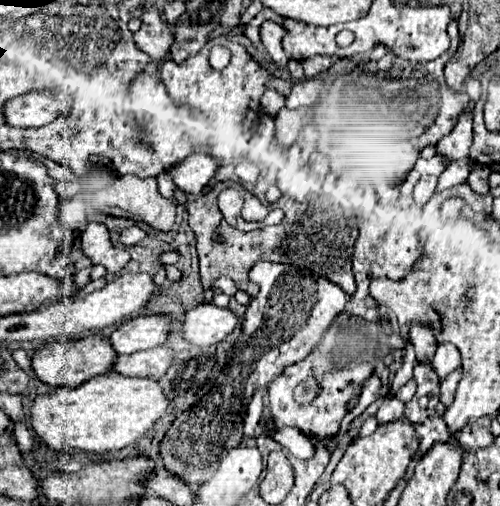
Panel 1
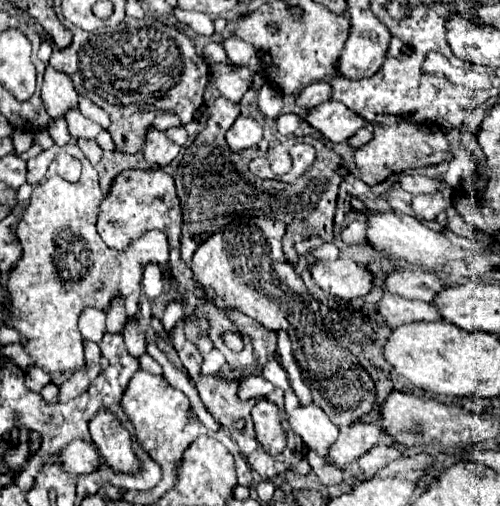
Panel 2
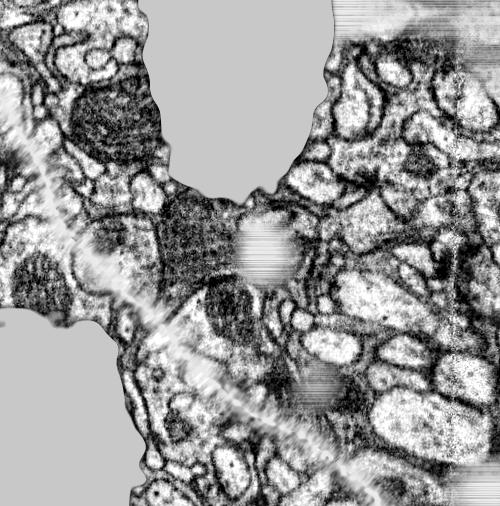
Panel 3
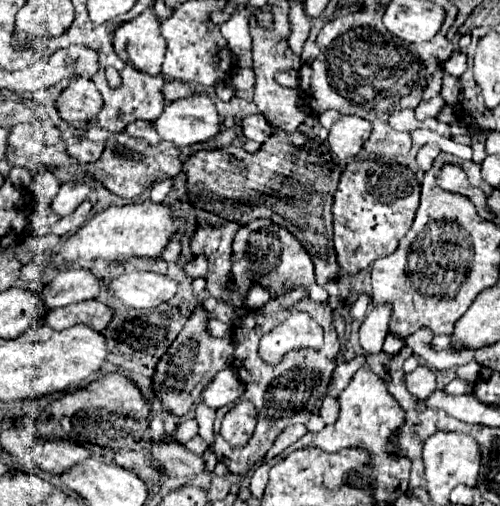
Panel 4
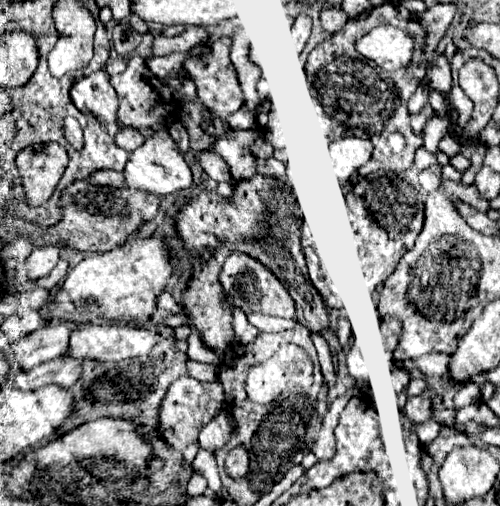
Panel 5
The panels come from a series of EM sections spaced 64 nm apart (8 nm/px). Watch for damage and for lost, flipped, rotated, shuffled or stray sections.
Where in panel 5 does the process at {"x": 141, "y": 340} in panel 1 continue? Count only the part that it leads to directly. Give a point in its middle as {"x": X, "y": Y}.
{"x": 49, "y": 342}

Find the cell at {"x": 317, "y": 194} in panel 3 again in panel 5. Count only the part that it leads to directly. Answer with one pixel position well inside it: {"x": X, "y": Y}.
{"x": 159, "y": 167}

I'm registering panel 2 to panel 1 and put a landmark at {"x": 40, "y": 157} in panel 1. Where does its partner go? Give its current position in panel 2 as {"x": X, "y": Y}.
{"x": 491, "y": 98}

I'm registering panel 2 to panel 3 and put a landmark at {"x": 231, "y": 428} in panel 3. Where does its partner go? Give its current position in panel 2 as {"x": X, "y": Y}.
{"x": 266, "y": 384}

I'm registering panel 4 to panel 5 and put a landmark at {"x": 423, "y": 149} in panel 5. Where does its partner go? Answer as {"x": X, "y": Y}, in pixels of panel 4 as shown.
{"x": 429, "y": 128}

